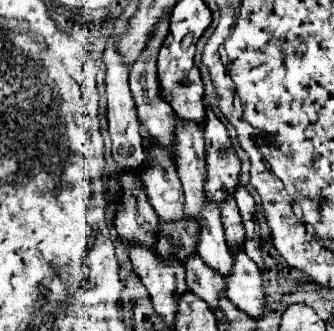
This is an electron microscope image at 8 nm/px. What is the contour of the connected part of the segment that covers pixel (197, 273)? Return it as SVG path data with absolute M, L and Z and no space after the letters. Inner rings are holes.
M198 254L186 260L186 282L188 290L194 292L198 298L210 304L210 310L218 306L218 300L224 296L226 288L222 284L222 276L208 268Z

